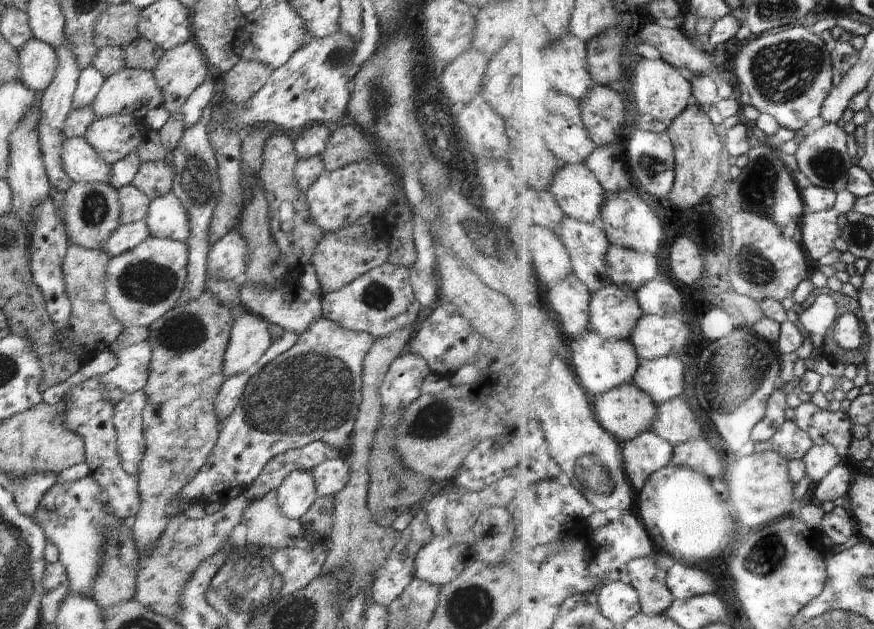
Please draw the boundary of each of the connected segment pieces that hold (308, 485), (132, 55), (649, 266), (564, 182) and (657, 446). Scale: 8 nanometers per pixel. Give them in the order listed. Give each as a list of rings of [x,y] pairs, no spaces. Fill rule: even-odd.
[[[294,471],[275,489],[280,512],[290,519],[299,519],[319,497],[311,471]]]
[[[140,36],[132,42],[122,44],[121,48],[124,52],[126,67],[147,71],[153,71],[165,53],[158,44]]]
[[[611,245],[607,256],[611,282],[639,291],[660,274],[660,264],[654,254],[642,254],[638,250]]]
[[[586,164],[566,166],[552,186],[564,216],[592,224],[600,223],[609,193],[596,173]]]
[[[654,430],[625,442],[624,458],[632,484],[642,490],[656,472],[672,464],[674,452],[675,445]]]

